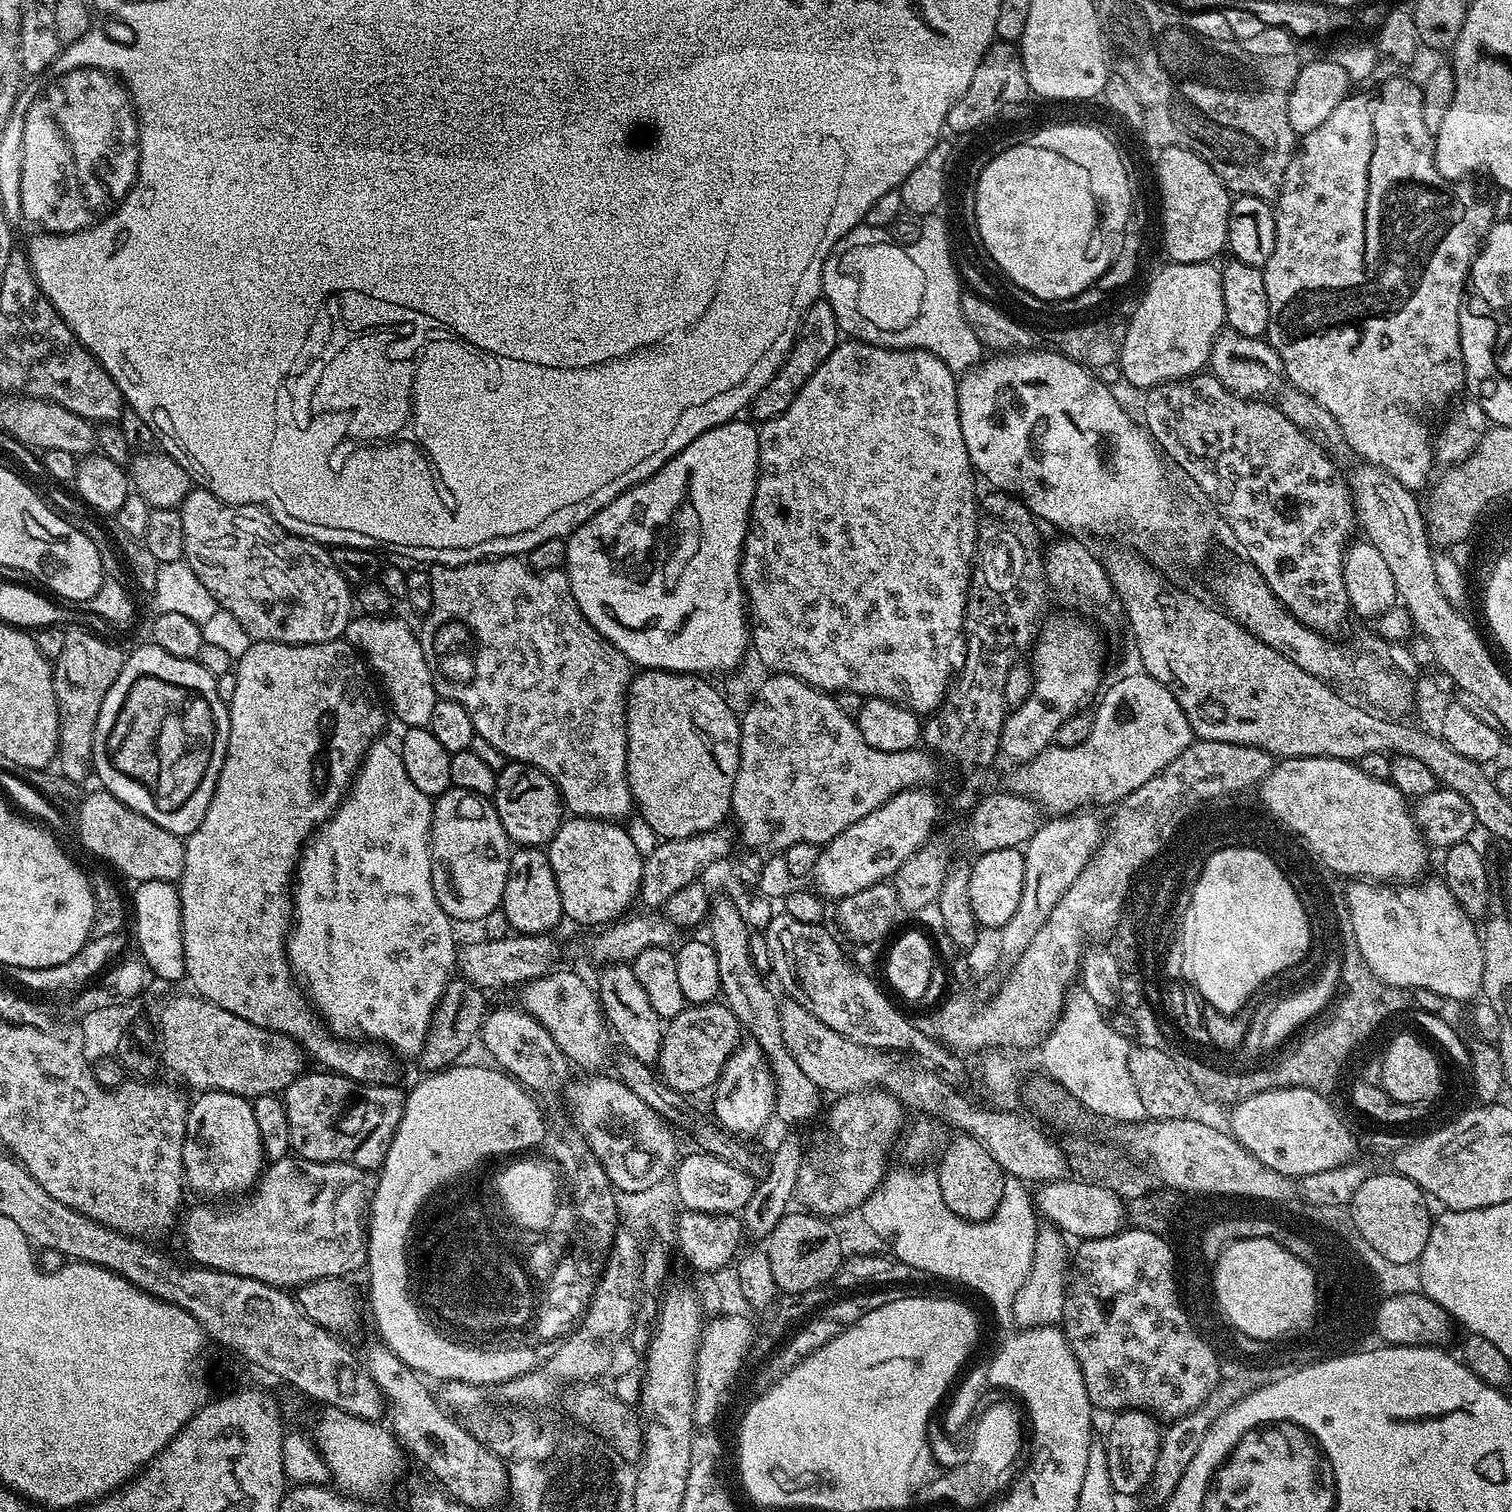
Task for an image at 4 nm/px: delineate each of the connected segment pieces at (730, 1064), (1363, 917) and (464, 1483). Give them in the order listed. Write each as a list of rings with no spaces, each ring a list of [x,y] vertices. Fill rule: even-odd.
[[[744,1042],[729,1056],[720,1070],[720,1078],[714,1085],[716,1101],[712,1108],[716,1111],[714,1120],[725,1131],[733,1134],[756,1132],[773,1115],[775,1082],[768,1061],[762,1050],[753,1042]]]
[[[1356,878],[1347,885],[1346,920],[1352,923],[1355,951],[1366,958],[1366,966],[1374,970],[1376,977],[1393,989],[1425,988],[1442,994],[1448,1002],[1475,1001],[1482,986],[1481,933],[1477,925],[1472,925],[1473,917],[1458,906],[1443,879],[1426,879],[1389,886]]]
[[[375,1343],[368,1348],[366,1371],[384,1395],[386,1420],[401,1449],[411,1459],[413,1456],[433,1476],[431,1479],[453,1499],[474,1510],[492,1508],[503,1496],[507,1497],[509,1484],[505,1461],[495,1456],[473,1431],[467,1432],[448,1417],[451,1415],[424,1385],[427,1384],[425,1377],[403,1364],[383,1343]]]

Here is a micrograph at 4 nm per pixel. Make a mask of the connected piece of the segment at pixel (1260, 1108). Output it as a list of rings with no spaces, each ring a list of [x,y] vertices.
[[[1278,1088],[1254,1093],[1231,1109],[1231,1135],[1267,1168],[1281,1172],[1286,1177],[1301,1178],[1322,1170],[1334,1170],[1353,1159],[1352,1151],[1357,1151],[1358,1144],[1355,1139],[1352,1141],[1351,1130],[1340,1121],[1339,1114],[1332,1109],[1332,1104],[1328,1100],[1331,1099],[1327,1095],[1305,1088]]]

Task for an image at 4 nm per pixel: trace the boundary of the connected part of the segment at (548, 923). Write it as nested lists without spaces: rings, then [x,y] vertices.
[[[520,846],[509,858],[509,874],[502,909],[513,933],[522,936],[542,936],[551,933],[552,927],[562,920],[562,898],[558,894],[558,882],[550,866],[547,851],[540,846]]]

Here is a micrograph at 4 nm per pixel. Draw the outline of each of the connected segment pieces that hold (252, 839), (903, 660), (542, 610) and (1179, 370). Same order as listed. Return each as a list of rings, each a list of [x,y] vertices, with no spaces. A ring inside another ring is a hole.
[[[343,638],[321,644],[283,644],[282,642],[258,640],[248,647],[246,654],[242,654],[240,660],[235,661],[234,673],[237,685],[232,700],[227,701],[230,734],[226,746],[226,758],[222,762],[222,770],[218,774],[218,782],[214,794],[210,798],[206,818],[202,818],[198,830],[194,830],[186,838],[184,869],[178,881],[180,905],[182,906],[182,950],[184,951],[184,970],[187,983],[192,983],[196,987],[193,989],[204,999],[222,1006],[222,1010],[230,1010],[230,1014],[238,1014],[238,1018],[246,1018],[246,1022],[254,1022],[254,1026],[262,1026],[266,1030],[294,1037],[305,1053],[311,1059],[313,1056],[320,1063],[317,1065],[321,1069],[338,1072],[341,1076],[349,1076],[351,1080],[356,1080],[360,1084],[396,1084],[399,1081],[400,1072],[396,1069],[395,1062],[397,1063],[397,1061],[394,1059],[392,1049],[379,1042],[369,1043],[367,1045],[369,1048],[355,1048],[352,1045],[355,1043],[331,1035],[319,1015],[310,1007],[305,993],[298,987],[292,974],[292,968],[288,965],[286,951],[286,937],[293,922],[292,885],[296,874],[296,864],[300,860],[301,851],[309,837],[336,813],[336,807],[344,801],[344,796],[348,792],[349,786],[352,785],[352,779],[356,777],[361,762],[364,761],[368,747],[381,739],[383,732],[380,731],[384,728],[384,712],[386,716],[381,693],[378,688],[378,693],[376,693],[376,688],[372,685],[373,677],[360,653]]]
[[[848,338],[848,339],[845,339],[845,340],[844,340],[844,341],[843,341],[843,342],[841,342],[841,343],[839,343],[839,344],[837,344],[837,345],[836,345],[836,349],[835,349],[835,350],[834,350],[834,351],[832,351],[832,353],[831,353],[831,354],[830,354],[830,358],[826,358],[826,362],[822,362],[822,366],[818,366],[818,370],[814,370],[814,374],[810,374],[810,378],[809,378],[809,379],[808,379],[808,381],[807,381],[807,382],[806,382],[806,386],[802,386],[802,390],[798,390],[798,394],[797,394],[797,395],[796,395],[796,397],[795,397],[795,398],[794,398],[794,402],[790,402],[790,406],[789,406],[789,407],[788,407],[788,408],[787,408],[787,410],[785,410],[785,411],[784,411],[784,413],[783,413],[783,414],[782,414],[782,415],[780,415],[780,416],[779,416],[779,417],[778,417],[778,418],[774,418],[774,419],[773,419],[773,420],[766,420],[766,421],[763,421],[763,423],[761,423],[761,424],[760,424],[760,425],[759,425],[759,428],[758,428],[758,431],[759,431],[759,433],[760,433],[760,445],[759,445],[759,446],[758,446],[758,482],[757,482],[757,483],[756,483],[756,489],[755,489],[755,490],[754,490],[754,502],[753,502],[753,503],[752,503],[752,517],[750,517],[750,518],[749,518],[749,520],[748,520],[748,533],[747,533],[747,534],[746,534],[746,538],[745,538],[745,539],[744,539],[744,553],[743,553],[743,554],[742,554],[742,558],[741,558],[741,559],[740,559],[740,582],[741,582],[741,584],[743,584],[743,586],[744,586],[744,595],[745,595],[745,597],[746,597],[746,608],[747,608],[747,611],[748,611],[748,612],[749,612],[749,613],[750,613],[750,644],[751,644],[751,647],[752,647],[752,648],[753,648],[753,649],[754,649],[754,656],[755,656],[755,652],[756,652],[756,656],[757,656],[757,658],[758,658],[758,659],[760,659],[760,660],[761,660],[761,662],[762,662],[762,663],[764,663],[764,664],[765,664],[765,666],[766,666],[766,667],[768,667],[768,668],[769,668],[769,669],[768,669],[768,670],[767,670],[767,671],[768,671],[768,672],[769,672],[769,673],[772,673],[772,674],[775,674],[775,673],[777,673],[777,672],[787,672],[787,673],[788,673],[788,675],[789,675],[789,676],[797,676],[797,678],[798,678],[798,679],[799,679],[799,680],[801,680],[801,681],[802,681],[802,683],[804,683],[804,684],[808,684],[808,685],[809,685],[809,686],[811,686],[811,687],[812,687],[812,688],[818,688],[818,689],[820,689],[820,691],[821,691],[821,692],[827,692],[827,693],[829,693],[829,694],[835,694],[835,693],[838,693],[838,692],[841,692],[841,691],[842,691],[842,690],[854,690],[854,694],[862,694],[862,695],[863,695],[863,696],[864,696],[864,697],[866,697],[866,698],[871,698],[871,697],[873,697],[873,696],[877,696],[877,697],[878,697],[878,698],[882,698],[882,699],[883,699],[883,700],[892,700],[892,701],[894,701],[894,703],[896,703],[896,704],[903,704],[903,705],[904,705],[904,707],[905,707],[905,708],[908,708],[908,709],[910,709],[910,710],[911,710],[911,711],[912,711],[912,712],[915,712],[915,713],[917,713],[917,714],[931,714],[931,713],[933,713],[933,712],[935,712],[935,711],[936,711],[936,709],[937,709],[937,708],[939,708],[939,707],[940,707],[940,705],[941,705],[941,704],[943,704],[943,702],[944,702],[944,696],[945,696],[945,695],[946,695],[946,693],[948,693],[948,685],[949,685],[949,683],[950,683],[950,681],[951,681],[951,680],[952,680],[952,679],[953,679],[953,676],[954,676],[954,664],[953,664],[953,668],[952,668],[952,647],[954,647],[954,646],[955,646],[955,644],[956,644],[956,647],[957,647],[957,645],[959,645],[959,644],[960,644],[960,643],[961,643],[961,640],[962,640],[962,633],[963,633],[963,630],[964,630],[964,611],[965,611],[965,610],[966,610],[966,602],[967,602],[967,601],[968,601],[968,583],[970,583],[970,581],[971,581],[971,580],[972,580],[972,562],[973,562],[973,559],[974,559],[974,557],[975,557],[975,555],[976,555],[976,514],[977,514],[977,511],[978,511],[978,491],[977,491],[977,492],[976,492],[976,480],[977,480],[977,481],[978,481],[978,476],[977,476],[977,473],[976,473],[976,472],[975,472],[975,471],[974,471],[974,469],[973,469],[973,467],[972,467],[972,463],[971,463],[971,462],[970,462],[970,454],[969,454],[969,453],[968,453],[968,451],[967,451],[967,450],[966,450],[966,442],[965,442],[965,441],[964,441],[964,439],[962,439],[962,422],[961,422],[961,421],[960,421],[960,415],[959,415],[959,414],[958,414],[958,394],[957,394],[957,393],[956,393],[956,390],[957,390],[957,387],[958,387],[958,376],[957,376],[957,373],[955,373],[955,372],[951,372],[951,371],[950,371],[950,370],[949,370],[949,369],[948,369],[948,367],[947,367],[947,366],[946,366],[946,362],[942,362],[942,358],[938,358],[938,357],[937,357],[937,356],[935,356],[935,355],[934,355],[934,354],[930,354],[930,353],[929,353],[929,352],[927,352],[927,350],[925,350],[925,349],[924,349],[924,348],[883,348],[883,347],[882,347],[882,346],[878,346],[878,345],[877,345],[877,344],[867,344],[867,343],[866,343],[866,342],[862,342],[862,341],[861,341],[861,340],[853,340],[853,339],[851,339],[851,338]]]
[[[514,556],[485,558],[474,560],[470,564],[438,564],[431,569],[434,602],[423,617],[424,625],[418,628],[418,639],[422,646],[422,654],[432,671],[432,681],[436,687],[437,697],[453,700],[466,706],[466,714],[470,714],[470,722],[474,722],[474,730],[490,746],[512,762],[533,764],[542,770],[556,784],[560,791],[560,799],[572,816],[588,816],[592,820],[623,821],[623,816],[633,815],[634,805],[628,775],[626,774],[626,750],[628,749],[628,731],[626,730],[626,710],[628,709],[628,685],[632,683],[634,665],[627,660],[609,640],[602,638],[594,626],[578,610],[578,602],[574,602],[574,594],[570,590],[567,571],[555,568],[538,572],[523,559]]]
[[[1175,262],[1165,263],[1165,268],[1153,278],[1152,281],[1147,281],[1148,296],[1146,298],[1140,296],[1138,306],[1127,317],[1127,321],[1132,325],[1131,331],[1128,332],[1128,341],[1124,347],[1124,366],[1122,368],[1123,379],[1129,380],[1136,388],[1147,390],[1149,388],[1157,388],[1160,384],[1168,384],[1171,380],[1186,380],[1189,376],[1194,376],[1203,373],[1209,367],[1208,359],[1212,353],[1214,346],[1214,338],[1225,327],[1224,319],[1224,302],[1222,300],[1222,272],[1217,265],[1212,262],[1203,264],[1178,264]]]

